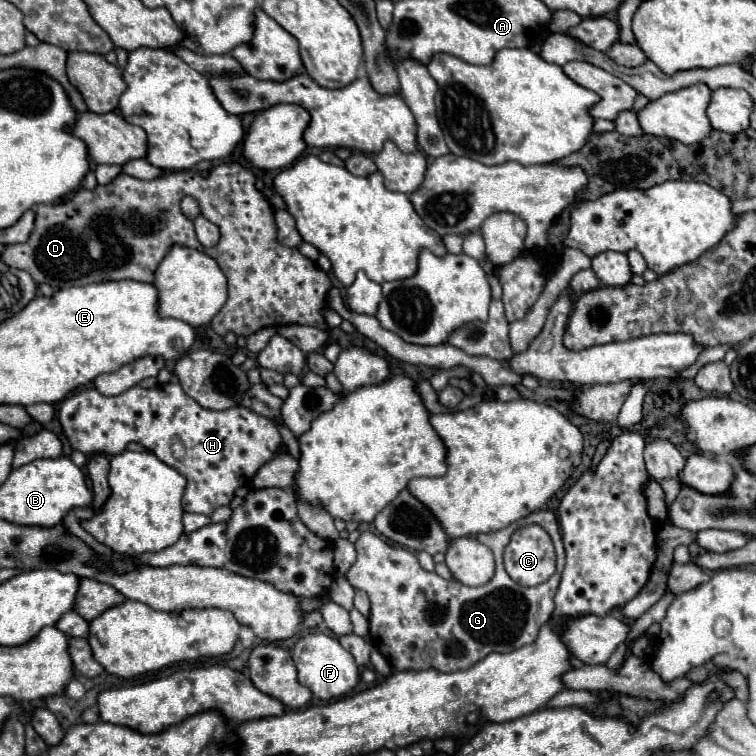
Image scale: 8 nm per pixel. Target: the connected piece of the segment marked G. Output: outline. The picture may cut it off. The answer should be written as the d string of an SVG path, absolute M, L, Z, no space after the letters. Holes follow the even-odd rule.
M550 510L534 512L532 516L526 516L524 520L518 520L500 532L478 534L476 538L478 542L486 544L496 558L494 578L488 584L476 588L464 588L464 584L456 578L444 580L436 572L426 572L418 564L414 552L400 546L390 546L372 532L362 532L356 540L358 558L348 570L346 578L356 590L364 590L368 594L372 644L394 670L466 670L492 652L512 652L524 644L532 644L540 626L552 616L554 594L564 570L564 546L556 516ZM530 524L538 524L550 534L558 562L556 574L550 580L532 588L524 588L506 574L502 554L510 542L510 536L518 528Z

